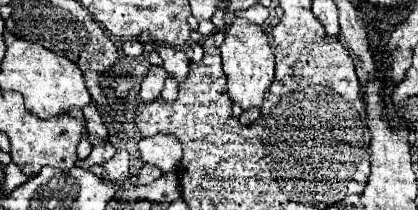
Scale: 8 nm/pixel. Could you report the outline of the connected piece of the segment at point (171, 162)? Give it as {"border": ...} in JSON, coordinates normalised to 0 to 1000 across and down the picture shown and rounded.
{"border":[[[404,633],[340,657],[330,705],[337,767],[356,786],[376,786],[390,824],[419,814],[433,767],[433,681]]]}

